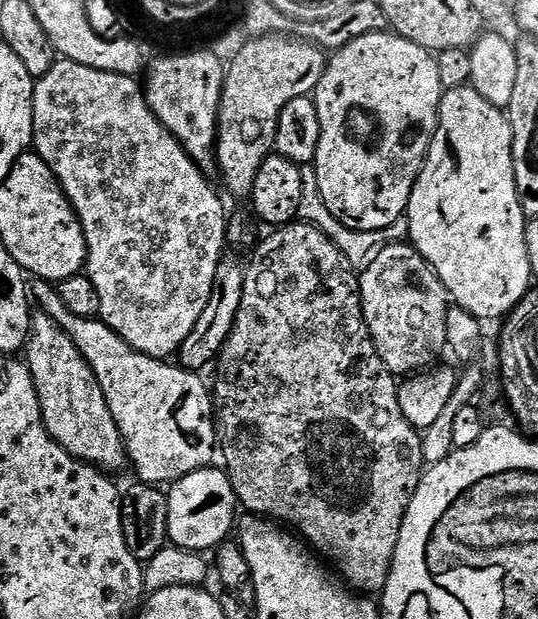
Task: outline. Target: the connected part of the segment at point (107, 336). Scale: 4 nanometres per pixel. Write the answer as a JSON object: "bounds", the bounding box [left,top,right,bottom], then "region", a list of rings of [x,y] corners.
{"bounds":[33,281,217,486],"region":[[[36,281],[33,298],[38,309],[61,326],[92,366],[120,429],[130,465],[135,465],[134,477],[138,481],[148,486],[170,484],[195,470],[210,467],[214,458],[216,461],[217,415],[213,394],[196,371],[137,352],[99,318],[73,316],[52,283]]]}

